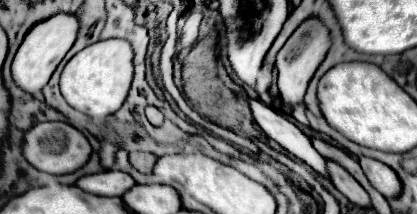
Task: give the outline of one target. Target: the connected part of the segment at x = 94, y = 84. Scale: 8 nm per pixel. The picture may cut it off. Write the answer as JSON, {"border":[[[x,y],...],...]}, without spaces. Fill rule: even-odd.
{"border":[[[100,40],[68,60],[60,76],[60,92],[64,100],[86,116],[110,116],[126,100],[132,82],[132,48],[126,40]]]}

